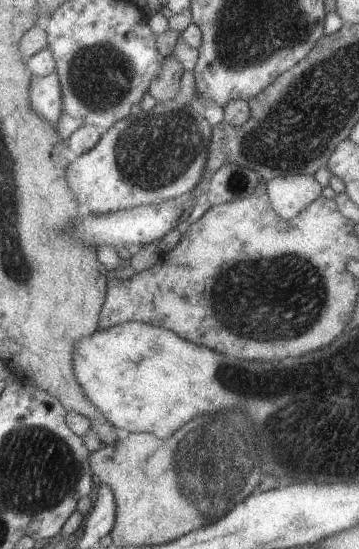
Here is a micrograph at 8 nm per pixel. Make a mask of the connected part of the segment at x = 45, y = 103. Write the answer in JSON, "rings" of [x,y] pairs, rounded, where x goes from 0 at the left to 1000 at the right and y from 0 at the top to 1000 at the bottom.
{"rings":[[[167,135],[92,137],[89,182],[92,200],[103,208],[114,208],[114,215],[125,215],[142,230],[159,230],[162,235],[178,208],[178,179]]]}

